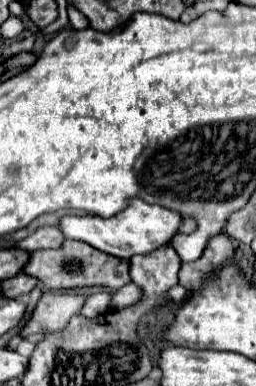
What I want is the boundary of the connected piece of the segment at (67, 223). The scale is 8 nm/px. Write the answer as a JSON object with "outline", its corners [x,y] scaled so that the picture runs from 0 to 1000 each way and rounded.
{"outline":[[[512,516],[473,552],[418,567],[387,557],[262,557],[238,567],[230,593],[262,619],[348,630],[355,640],[449,661],[465,671],[512,671],[520,661],[566,661],[621,645],[629,635],[668,630],[668,619],[699,604],[707,583],[715,567],[699,552],[660,547],[629,531],[582,531],[551,516]]]}

